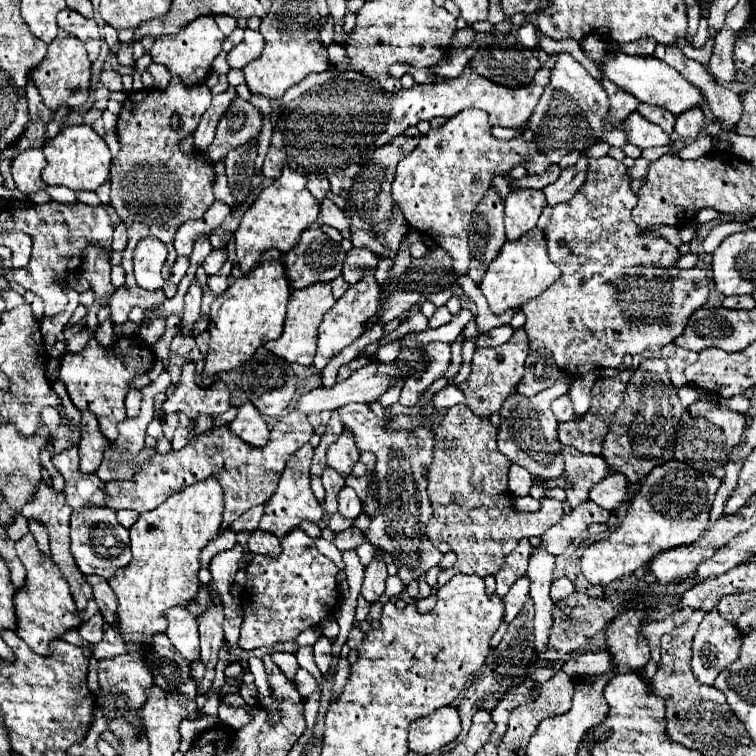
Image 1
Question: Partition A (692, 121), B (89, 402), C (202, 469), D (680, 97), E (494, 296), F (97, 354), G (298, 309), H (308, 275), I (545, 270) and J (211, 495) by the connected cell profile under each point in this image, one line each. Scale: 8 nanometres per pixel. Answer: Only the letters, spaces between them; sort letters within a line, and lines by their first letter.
A
B F
C
D
E I
G
H
J

